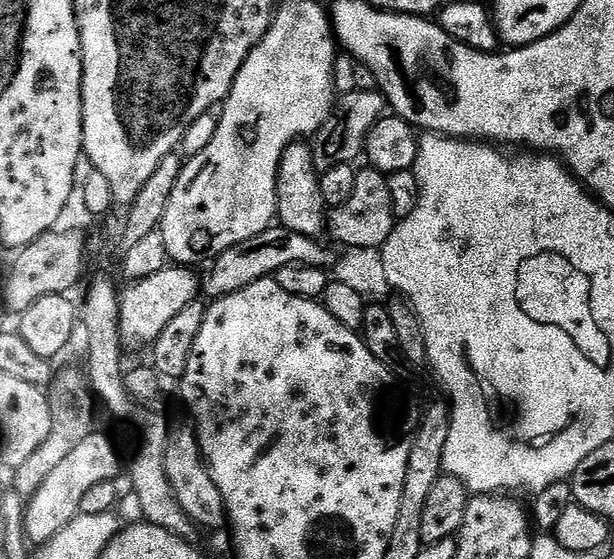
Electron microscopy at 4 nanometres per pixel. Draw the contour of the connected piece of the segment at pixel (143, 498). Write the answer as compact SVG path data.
M140 412L136 416L144 429L140 432L140 449L132 460L132 465L127 465L126 476L132 479L132 492L136 495L136 504L147 523L158 526L170 534L180 536L183 540L195 541L198 529L192 519L178 506L178 498L174 498L174 486L170 486L170 478L166 478L166 446L170 439L170 427L160 416L151 416L148 412Z

